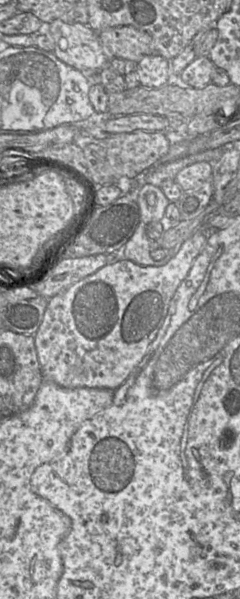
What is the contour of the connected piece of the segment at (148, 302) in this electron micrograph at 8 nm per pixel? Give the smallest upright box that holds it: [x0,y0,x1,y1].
[34,231,207,391]

